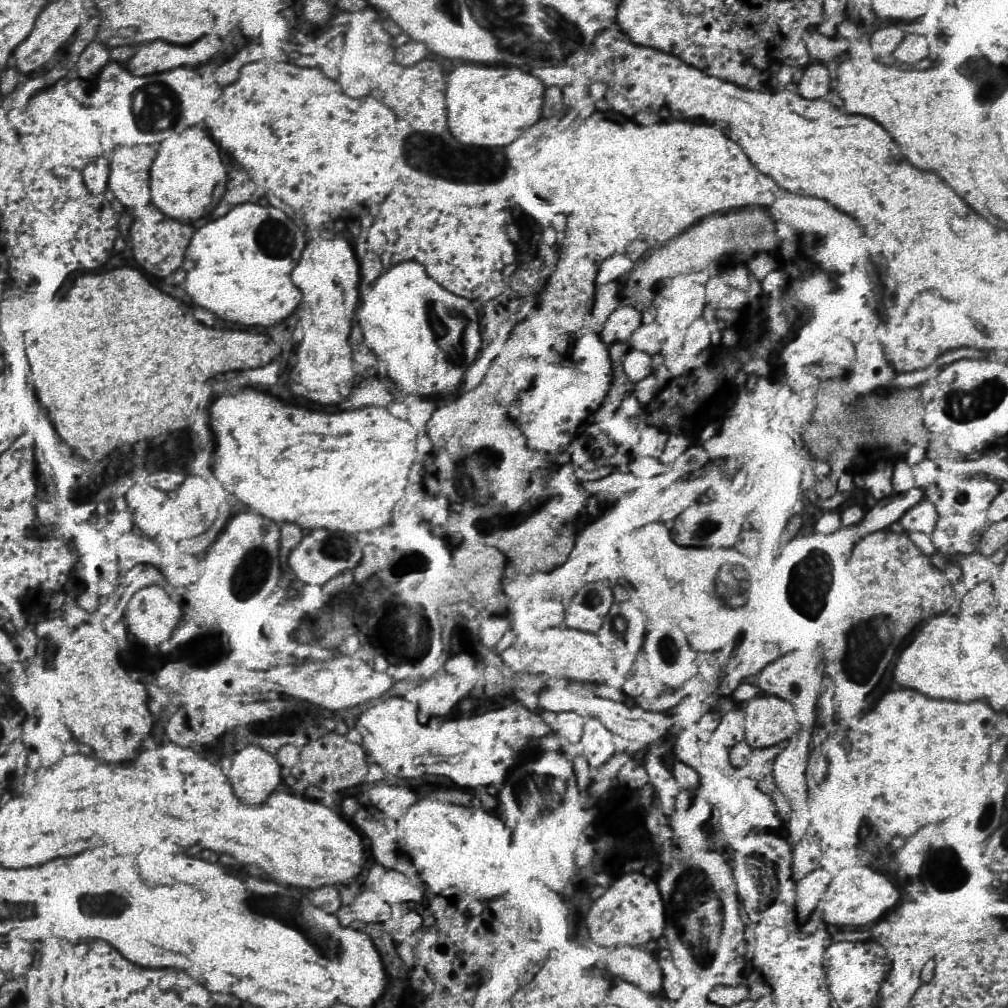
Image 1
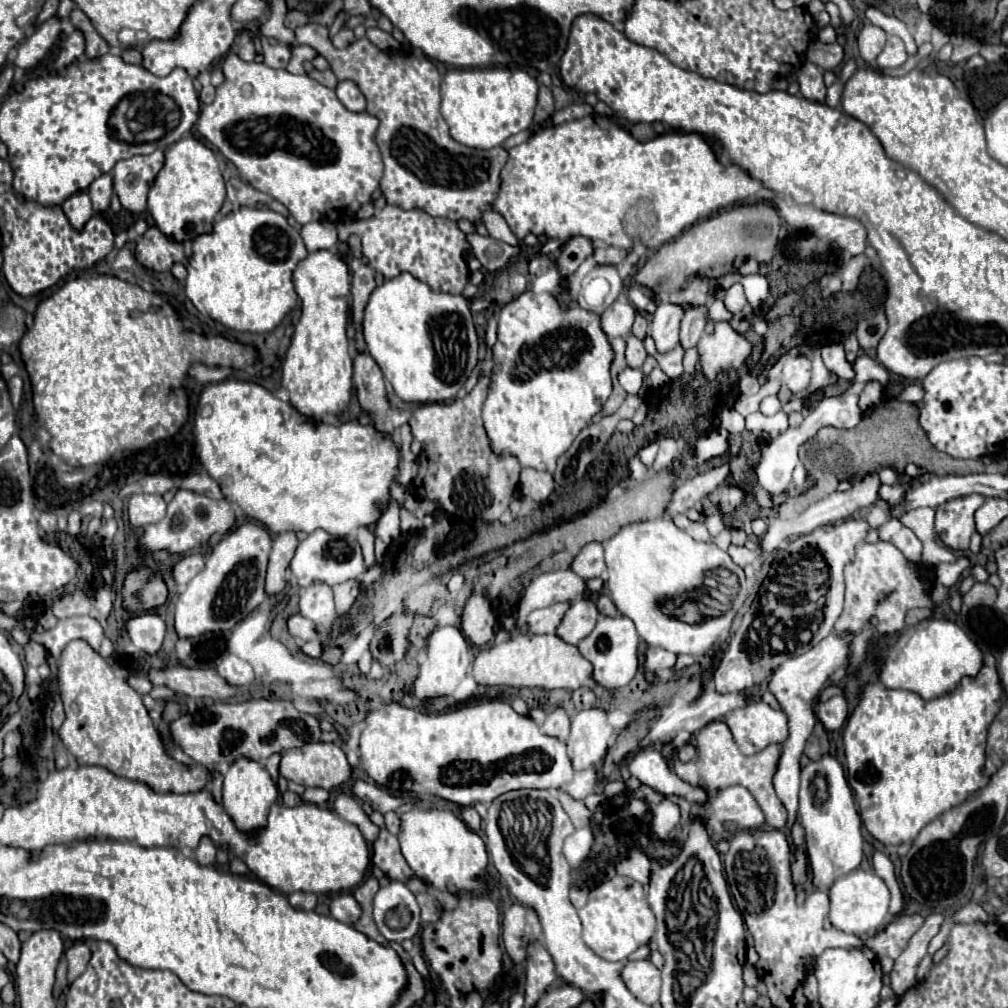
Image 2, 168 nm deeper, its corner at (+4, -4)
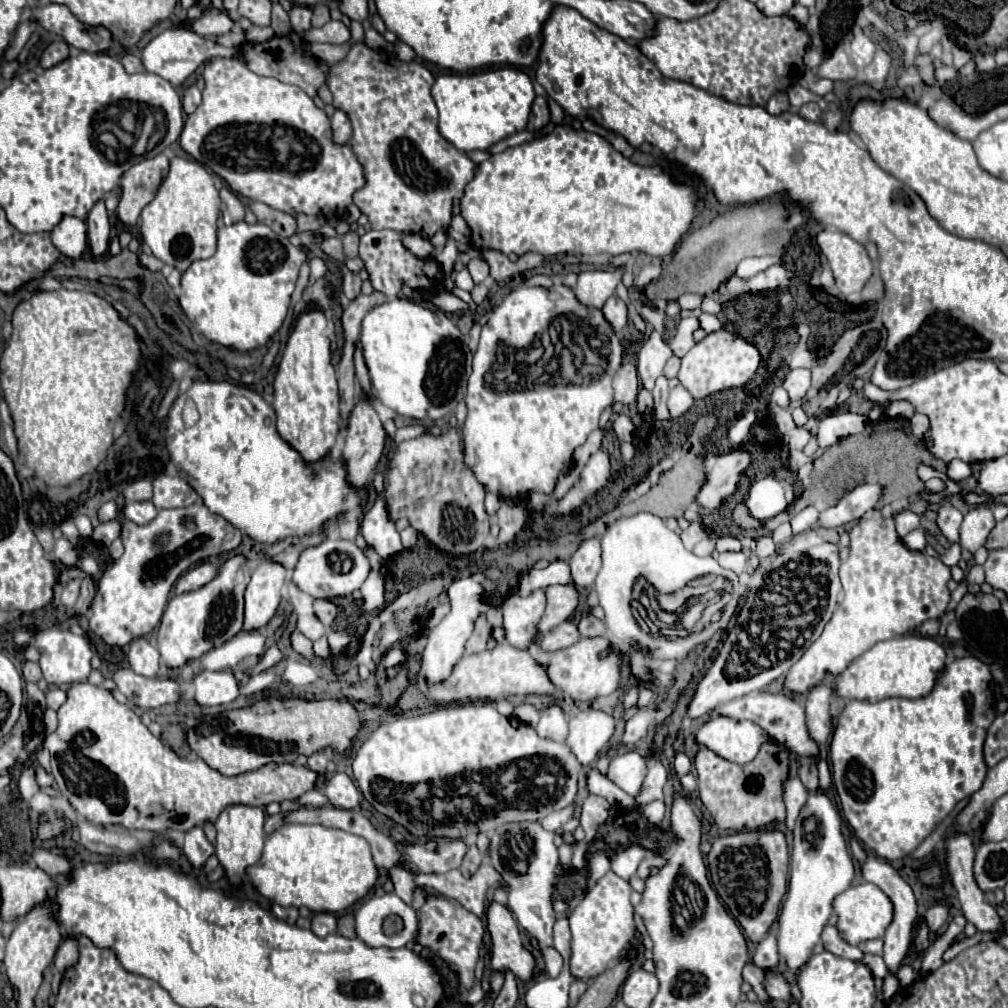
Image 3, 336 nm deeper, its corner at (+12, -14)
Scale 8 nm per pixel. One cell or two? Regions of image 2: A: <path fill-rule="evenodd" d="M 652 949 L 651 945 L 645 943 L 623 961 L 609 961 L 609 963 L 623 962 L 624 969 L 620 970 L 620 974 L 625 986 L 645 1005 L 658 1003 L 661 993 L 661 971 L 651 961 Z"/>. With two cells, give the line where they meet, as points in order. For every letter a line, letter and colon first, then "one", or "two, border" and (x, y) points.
A: two, border (650, 961), (647, 958), (629, 960), (624, 965)

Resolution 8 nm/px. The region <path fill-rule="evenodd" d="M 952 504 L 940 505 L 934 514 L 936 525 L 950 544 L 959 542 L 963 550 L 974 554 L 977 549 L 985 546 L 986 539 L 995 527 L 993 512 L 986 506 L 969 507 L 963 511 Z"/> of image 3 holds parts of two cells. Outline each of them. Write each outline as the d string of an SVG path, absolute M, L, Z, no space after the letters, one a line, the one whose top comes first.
M953 502L941 504L940 509L934 514L936 525L950 544L958 543L960 540L961 522L964 519L965 511L953 507Z
M986 506L969 507L961 522L960 540L962 549L974 554L977 549L985 546L986 539L995 527L993 512Z

